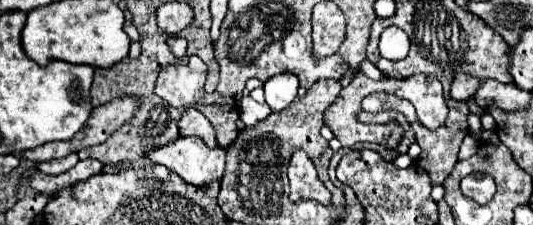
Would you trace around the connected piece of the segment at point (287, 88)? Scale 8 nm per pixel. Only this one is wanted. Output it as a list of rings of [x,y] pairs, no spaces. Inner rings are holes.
[[[284,72],[280,76],[272,76],[264,84],[264,92],[266,92],[266,104],[274,112],[280,112],[280,110],[284,110],[296,98],[298,76],[292,74],[292,72]]]

